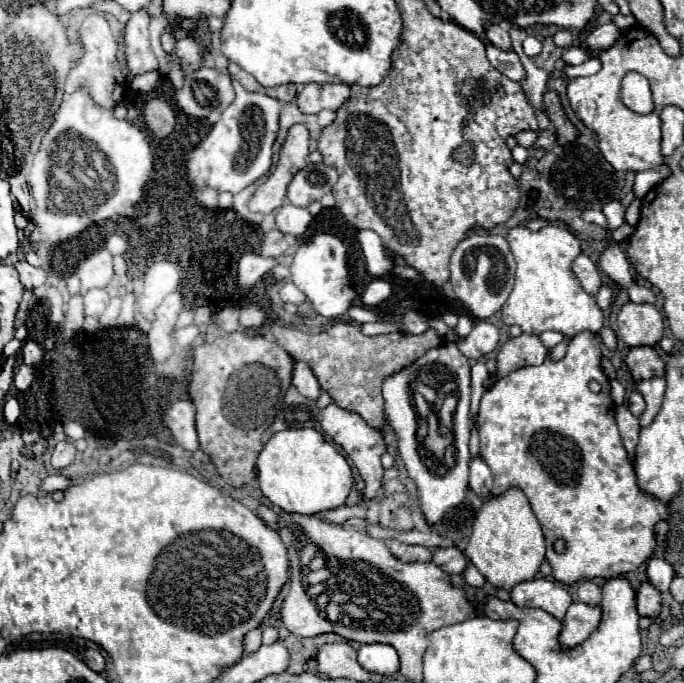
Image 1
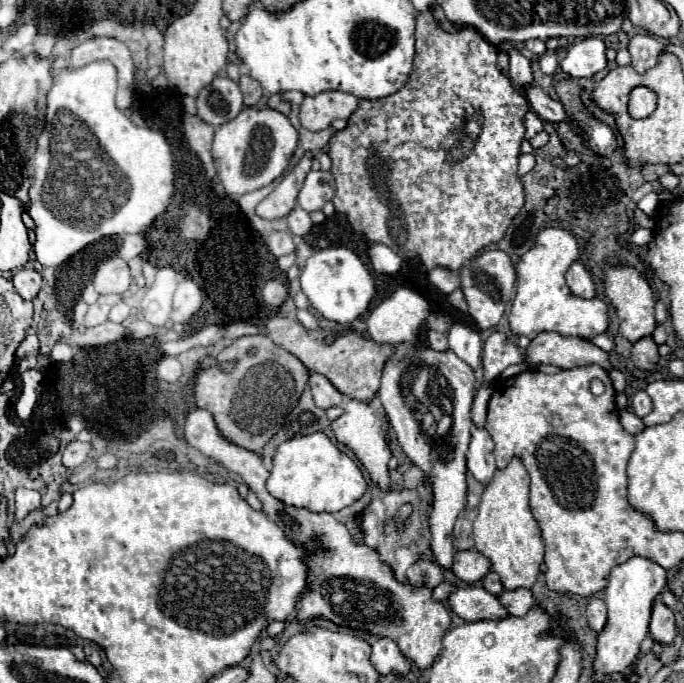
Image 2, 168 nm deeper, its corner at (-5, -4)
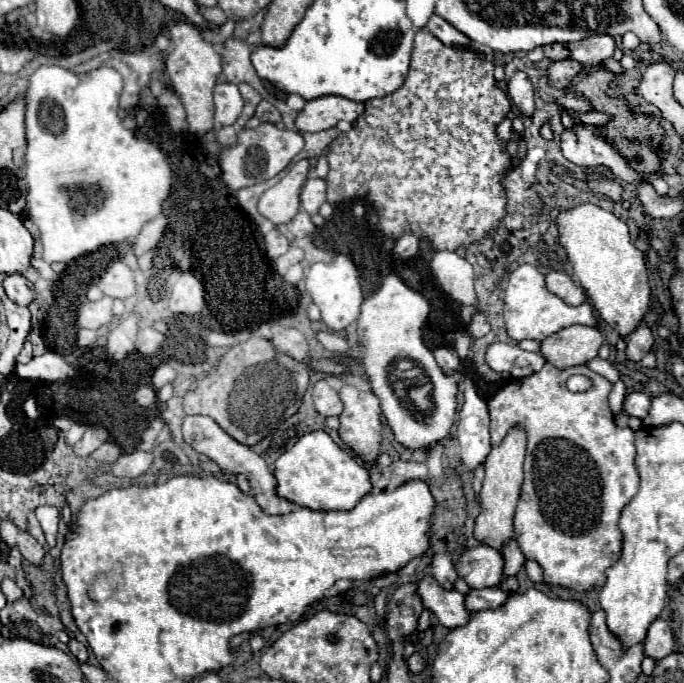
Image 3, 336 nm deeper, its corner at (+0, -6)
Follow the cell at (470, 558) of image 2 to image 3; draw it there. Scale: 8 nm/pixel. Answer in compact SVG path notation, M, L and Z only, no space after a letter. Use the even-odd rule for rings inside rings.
M479 544L461 554L457 562L457 576L463 578L469 588L493 588L503 580L503 556L499 550Z

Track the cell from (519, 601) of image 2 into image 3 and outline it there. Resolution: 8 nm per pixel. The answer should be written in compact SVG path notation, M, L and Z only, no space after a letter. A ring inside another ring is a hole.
M483 588L483 590L469 590L469 594L465 596L465 608L469 612L477 612L477 610L495 610L497 606L501 606L501 602L505 602L507 594L501 588Z

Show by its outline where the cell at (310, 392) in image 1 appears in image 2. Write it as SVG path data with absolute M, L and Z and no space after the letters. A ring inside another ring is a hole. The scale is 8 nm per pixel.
M310 374L308 386L312 390L312 398L316 402L318 408L330 408L342 402L342 394L330 384L328 378L324 378L322 374Z

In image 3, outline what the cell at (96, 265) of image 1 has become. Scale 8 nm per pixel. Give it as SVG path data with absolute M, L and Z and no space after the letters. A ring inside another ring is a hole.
M117 260L117 262L109 264L105 274L101 276L99 288L103 290L103 294L107 294L111 298L129 298L137 290L135 272L127 264Z

